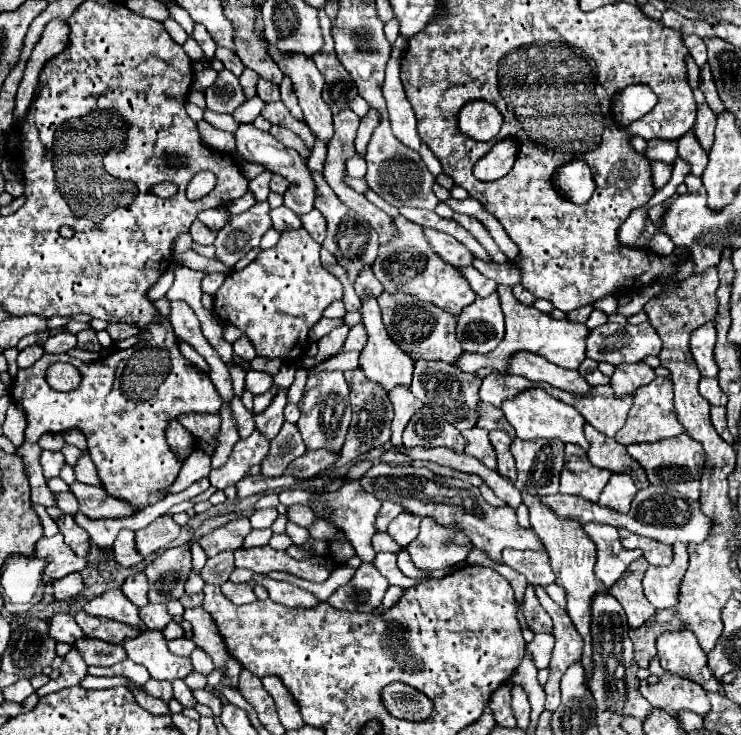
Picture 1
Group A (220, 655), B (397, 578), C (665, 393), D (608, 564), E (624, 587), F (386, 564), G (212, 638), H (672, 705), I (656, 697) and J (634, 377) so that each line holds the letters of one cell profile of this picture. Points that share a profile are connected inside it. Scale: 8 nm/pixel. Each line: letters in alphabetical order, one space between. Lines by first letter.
A G
B F
C
D
E
H I
J

